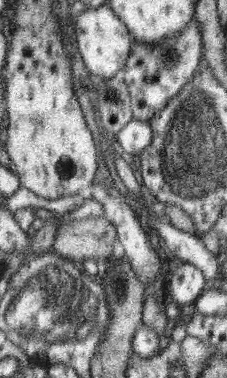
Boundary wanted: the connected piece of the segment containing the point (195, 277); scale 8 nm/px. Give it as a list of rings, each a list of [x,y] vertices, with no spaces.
[[[191,263],[180,264],[170,278],[170,294],[179,306],[194,303],[204,290],[205,275]]]

